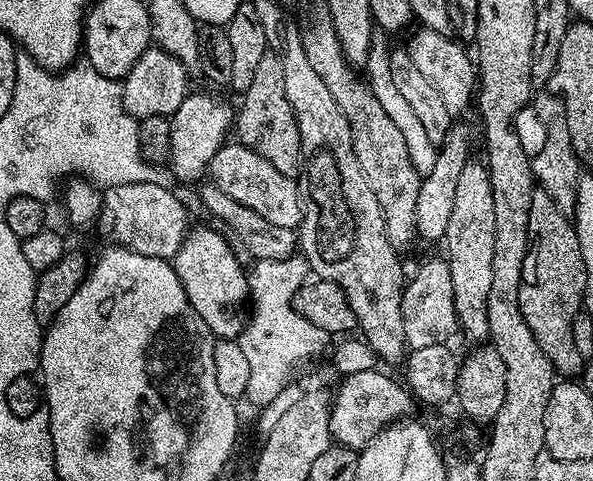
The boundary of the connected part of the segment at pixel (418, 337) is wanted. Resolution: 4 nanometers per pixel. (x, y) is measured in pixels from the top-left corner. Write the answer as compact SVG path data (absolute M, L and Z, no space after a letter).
M445 258L430 259L414 276L410 275L402 293L400 312L403 314L404 337L410 351L424 349L427 345L449 344L454 331L459 330L450 266Z

